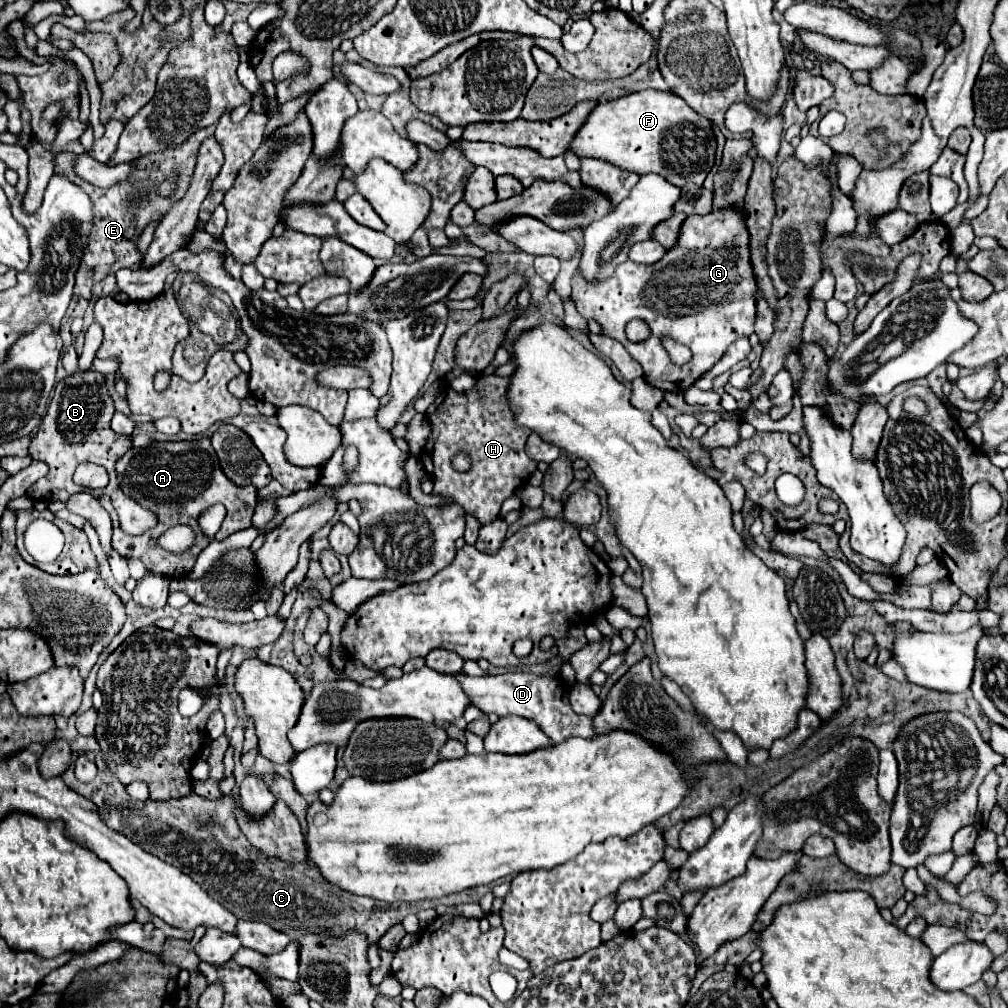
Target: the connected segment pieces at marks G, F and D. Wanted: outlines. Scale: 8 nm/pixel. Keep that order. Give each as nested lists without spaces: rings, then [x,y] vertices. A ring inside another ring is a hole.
[[[729,209],[729,211],[715,211],[715,213],[709,213],[709,215],[691,215],[691,217],[687,217],[687,221],[685,221],[683,227],[681,227],[681,237],[679,237],[677,245],[675,245],[673,249],[669,249],[669,251],[665,253],[665,257],[663,257],[661,261],[657,261],[655,265],[639,265],[639,263],[633,263],[633,261],[625,261],[625,263],[617,265],[617,269],[613,271],[613,275],[611,275],[609,279],[605,279],[605,281],[587,281],[579,271],[575,271],[575,273],[573,273],[573,279],[571,279],[571,285],[573,285],[571,299],[575,301],[577,311],[581,313],[581,317],[583,317],[585,321],[589,321],[589,319],[597,321],[597,323],[601,325],[601,333],[603,333],[605,337],[611,337],[611,339],[623,343],[625,349],[629,351],[629,355],[643,367],[643,379],[645,379],[651,387],[657,387],[657,389],[661,389],[661,391],[671,391],[671,393],[685,393],[705,371],[709,371],[709,369],[723,357],[723,353],[727,351],[727,347],[729,347],[735,339],[739,339],[739,337],[749,337],[749,335],[753,333],[757,285],[755,285],[755,279],[753,279],[751,261],[749,261],[749,233],[747,233],[747,229],[745,229],[745,211],[741,211],[741,209],[731,211],[731,209]],[[631,319],[643,319],[643,321],[649,325],[651,337],[649,337],[647,341],[641,341],[641,343],[631,343],[631,341],[627,341],[627,337],[625,337],[625,325],[627,325]],[[659,335],[671,335],[675,341],[687,345],[687,347],[693,351],[691,361],[689,361],[687,365],[683,365],[683,367],[673,365],[671,359],[669,359],[669,355],[667,355],[667,351],[665,351],[665,347],[663,347],[661,341],[659,341]]]
[[[645,89],[599,101],[567,151],[577,157],[605,159],[637,175],[657,173],[675,187],[683,187],[685,183],[701,185],[713,167],[717,147],[709,127],[711,123],[675,93]]]
[[[509,671],[503,675],[489,675],[489,677],[469,677],[469,675],[455,675],[463,689],[469,693],[475,707],[479,707],[487,715],[519,715],[525,719],[535,721],[545,735],[553,739],[553,743],[563,743],[569,737],[595,737],[593,723],[585,715],[577,715],[569,705],[569,689],[563,685],[559,677],[551,675],[533,675],[521,671]]]

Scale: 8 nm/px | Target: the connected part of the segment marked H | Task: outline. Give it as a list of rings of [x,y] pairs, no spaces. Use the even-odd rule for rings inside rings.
[[[479,375],[471,391],[459,393],[451,387],[443,387],[443,393],[425,411],[431,433],[419,459],[435,483],[433,495],[453,499],[481,523],[495,521],[501,503],[523,487],[537,469],[537,463],[525,453],[525,441],[531,431],[513,423],[513,411],[509,399],[505,399],[505,387],[509,387],[509,377]],[[459,451],[471,455],[473,469],[469,473],[457,473],[451,467],[451,457]]]

